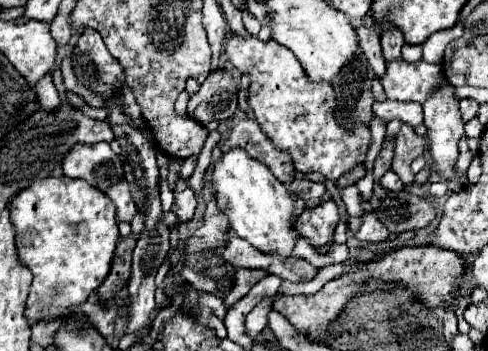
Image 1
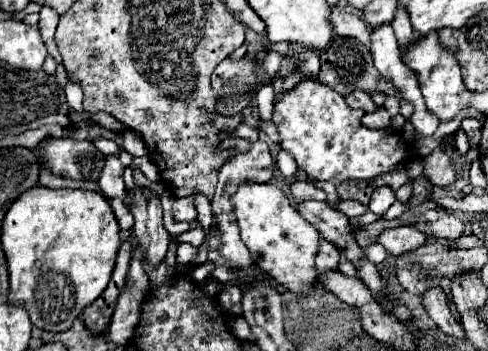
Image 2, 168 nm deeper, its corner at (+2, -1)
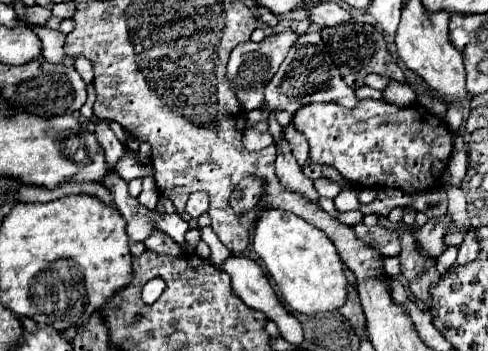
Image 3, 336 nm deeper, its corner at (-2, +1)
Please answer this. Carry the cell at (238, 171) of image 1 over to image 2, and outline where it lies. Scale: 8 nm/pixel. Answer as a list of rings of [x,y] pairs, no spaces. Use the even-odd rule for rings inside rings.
[[[246,182],[232,196],[232,202],[236,206],[234,212],[238,216],[242,240],[256,266],[286,290],[308,296],[316,288],[318,270],[314,258],[320,246],[320,234],[312,230],[312,224],[304,222],[288,196],[274,184]]]

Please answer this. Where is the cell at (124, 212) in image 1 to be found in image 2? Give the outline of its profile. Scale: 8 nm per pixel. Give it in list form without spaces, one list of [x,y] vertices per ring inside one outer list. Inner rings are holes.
[[[118,154],[116,156],[106,156],[104,168],[102,168],[100,180],[98,180],[102,194],[106,194],[108,198],[120,198],[120,200],[124,200],[126,186],[124,186],[122,174],[124,174],[124,166],[122,166]]]

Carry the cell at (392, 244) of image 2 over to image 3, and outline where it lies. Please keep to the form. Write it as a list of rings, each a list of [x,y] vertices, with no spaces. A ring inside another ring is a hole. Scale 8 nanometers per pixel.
[[[450,214],[438,216],[438,218],[430,218],[422,228],[414,230],[412,236],[418,242],[418,248],[422,252],[426,252],[428,256],[440,256],[442,250],[446,248],[444,244],[444,234],[446,234],[446,226],[452,222]]]

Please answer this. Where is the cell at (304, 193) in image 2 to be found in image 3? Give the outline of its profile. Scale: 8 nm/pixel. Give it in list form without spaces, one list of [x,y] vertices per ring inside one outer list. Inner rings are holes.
[[[318,178],[318,180],[314,180],[314,186],[318,188],[318,194],[324,196],[324,198],[336,198],[336,194],[342,190],[338,184],[334,184],[334,182],[328,180],[328,178]]]

